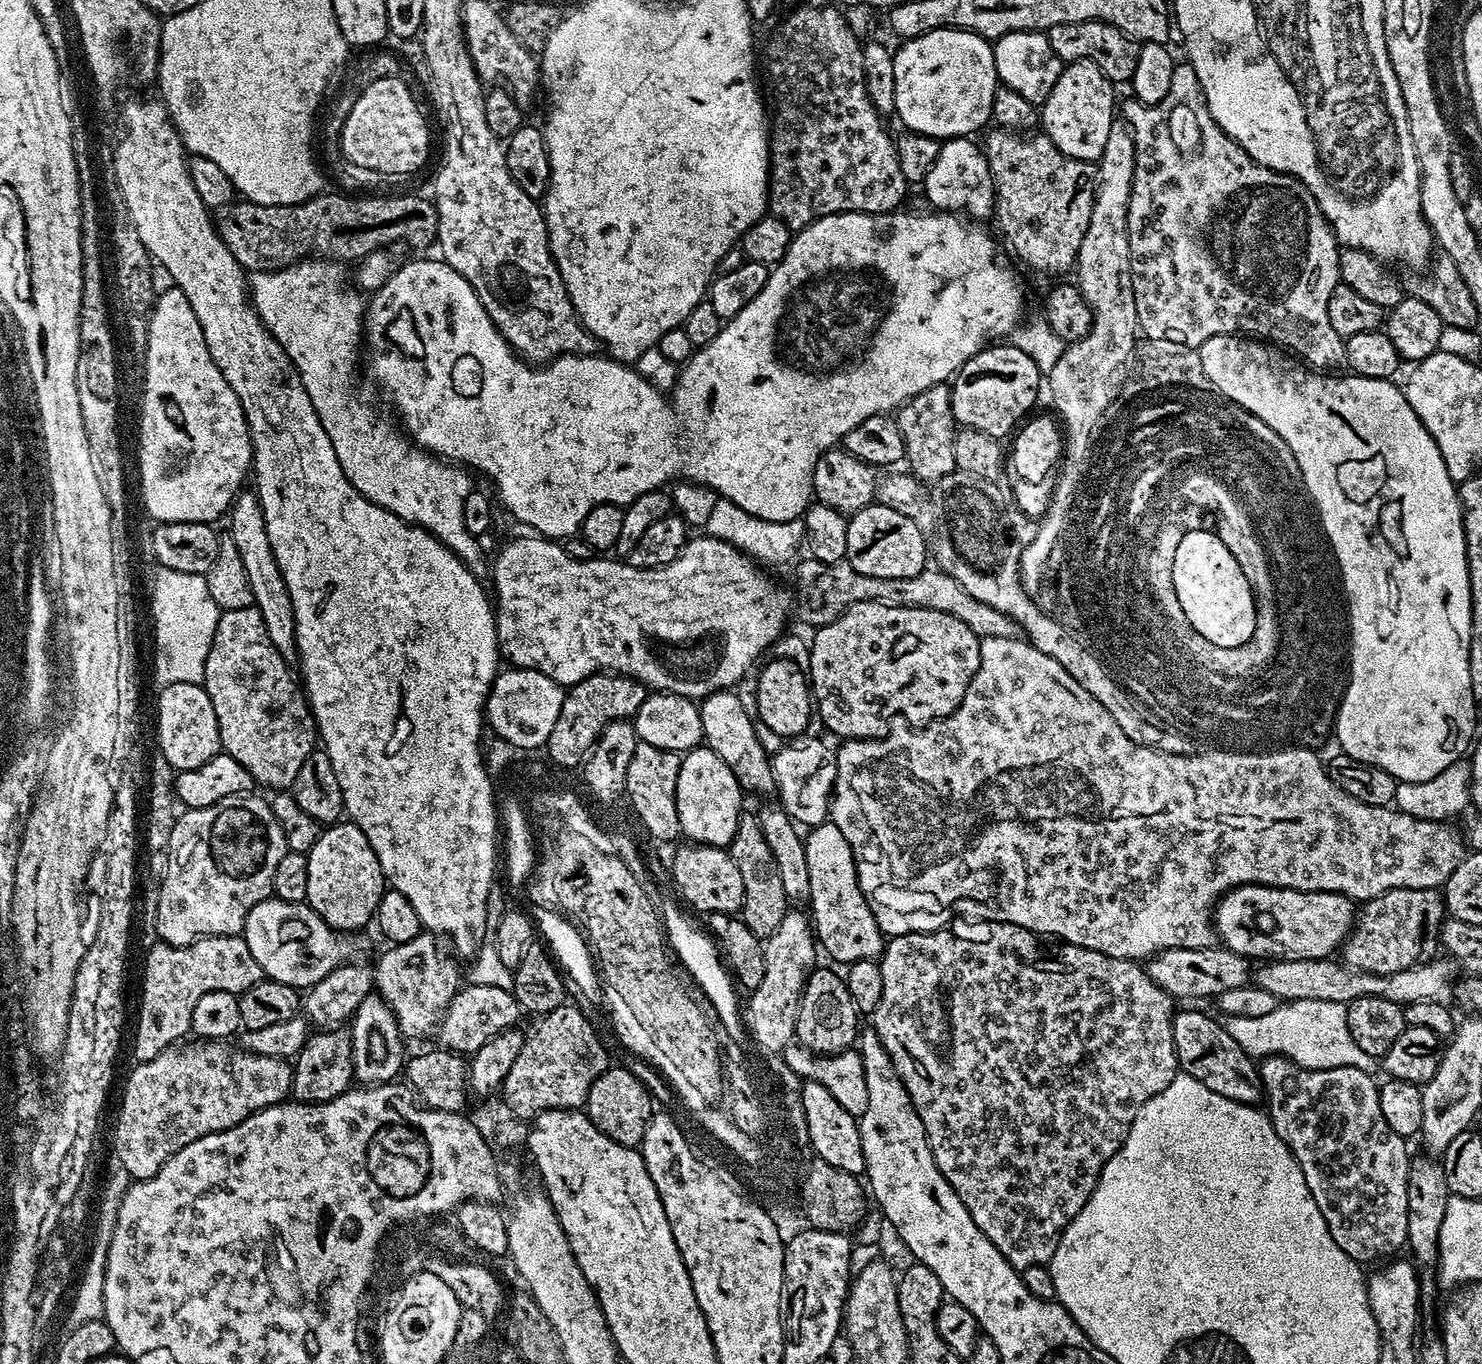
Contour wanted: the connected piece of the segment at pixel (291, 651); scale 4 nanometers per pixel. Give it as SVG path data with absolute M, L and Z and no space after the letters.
M244 490L237 495L232 502L227 520L227 535L232 538L246 568L246 577L250 580L250 590L253 592L252 603L258 614L262 614L266 634L270 637L270 642L274 642L274 650L282 654L288 665L299 665L300 651L296 645L294 602L290 602L290 590L286 590L286 578L282 578L282 570L278 570L278 558L274 558L274 550L270 550L270 538L266 534L266 518L262 514L260 497L255 491Z

